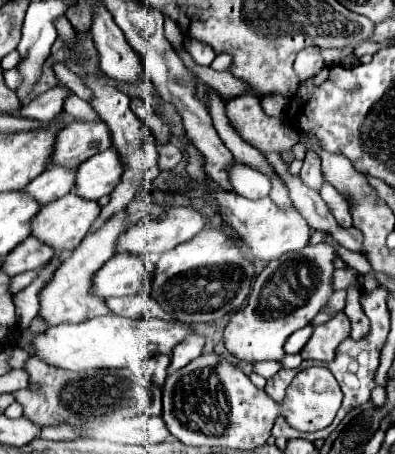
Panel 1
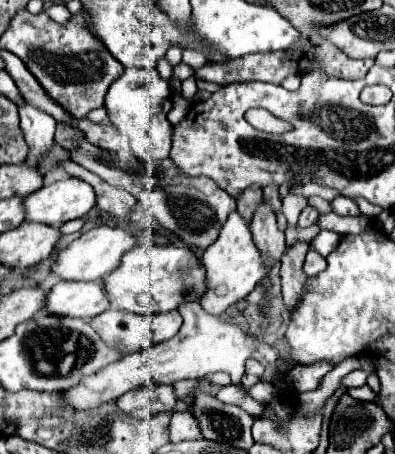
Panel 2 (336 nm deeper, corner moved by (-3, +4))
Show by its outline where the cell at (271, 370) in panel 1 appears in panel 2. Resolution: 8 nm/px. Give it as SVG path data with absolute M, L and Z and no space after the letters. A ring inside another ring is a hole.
M236 385L222 387L222 389L218 391L218 395L216 395L216 397L218 397L220 401L224 401L224 403L238 405L238 407L242 407L244 411L248 411L250 415L256 415L256 417L260 417L262 409L264 409L260 401L252 399L252 395L248 393L248 389L246 389L246 387L236 387Z

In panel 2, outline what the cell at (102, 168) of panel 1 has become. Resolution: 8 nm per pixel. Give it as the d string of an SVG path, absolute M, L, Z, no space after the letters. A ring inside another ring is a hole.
M78 177L54 181L24 199L26 221L60 227L66 221L84 217L96 207L96 193L92 185Z

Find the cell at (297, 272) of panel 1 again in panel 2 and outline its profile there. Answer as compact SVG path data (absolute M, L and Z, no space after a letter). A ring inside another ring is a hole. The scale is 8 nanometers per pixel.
M198 303L180 305L180 315L184 323L176 337L152 345L152 349L136 351L132 355L124 355L120 361L104 367L100 373L92 377L84 377L80 385L64 391L66 403L74 409L92 409L106 401L114 401L130 389L150 383L176 383L180 379L202 379L206 373L224 371L232 377L232 383L240 387L240 377L244 375L246 361L254 355L260 339L242 331L238 325L220 323L218 317L212 317L202 311Z

